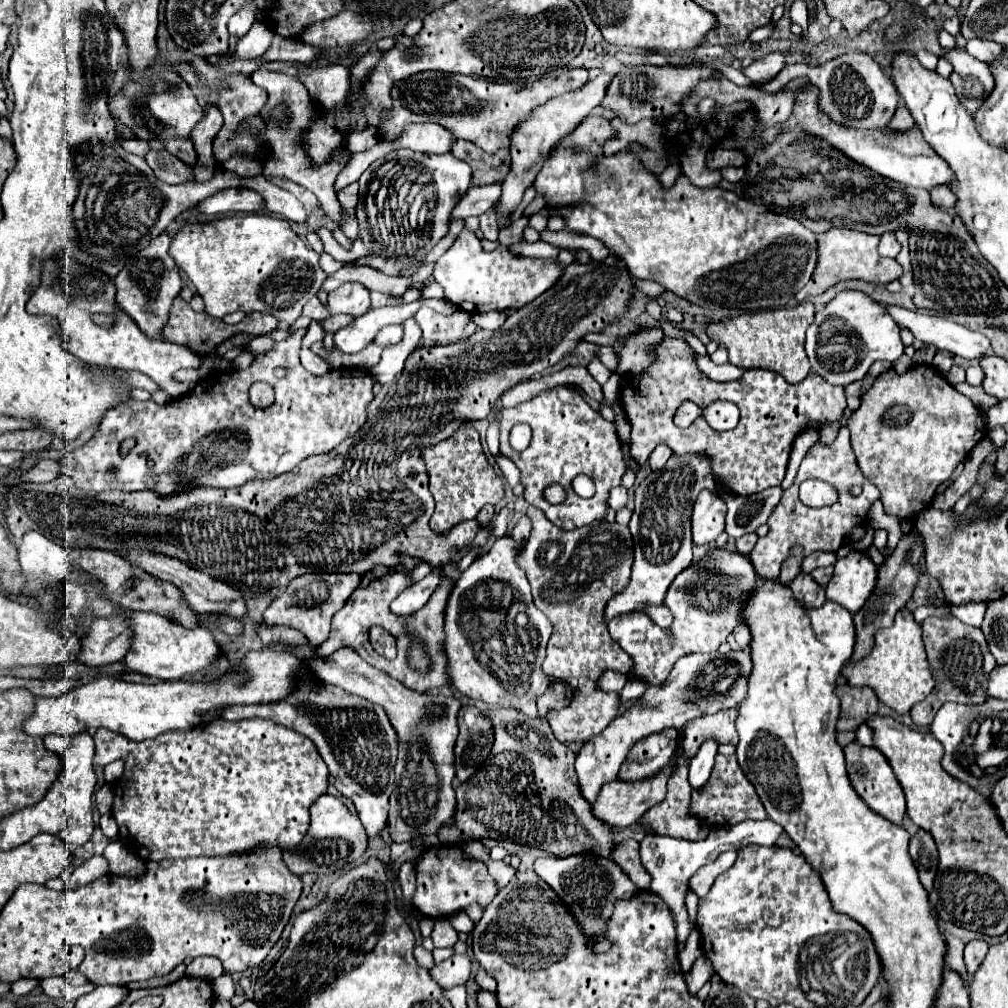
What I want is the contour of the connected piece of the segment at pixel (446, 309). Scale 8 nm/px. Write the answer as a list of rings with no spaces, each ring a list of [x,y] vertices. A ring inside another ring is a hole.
[[[417,299],[407,305],[379,307],[379,309],[365,313],[365,317],[357,317],[351,325],[339,329],[335,333],[335,347],[341,349],[343,353],[357,353],[363,347],[367,347],[385,325],[405,323],[423,305],[429,305],[431,309],[435,309],[441,315],[453,315],[455,311],[459,311],[459,307],[455,307],[455,303],[445,301],[445,299]]]

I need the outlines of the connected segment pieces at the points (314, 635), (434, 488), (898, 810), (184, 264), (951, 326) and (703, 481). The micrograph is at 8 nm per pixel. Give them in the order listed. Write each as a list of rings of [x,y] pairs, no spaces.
[[[333,573],[327,577],[327,585],[321,587],[311,587],[311,575],[301,575],[293,581],[293,585],[289,587],[289,591],[275,599],[263,613],[263,623],[267,627],[275,627],[275,625],[285,625],[285,627],[293,627],[297,631],[301,631],[307,639],[307,643],[311,647],[319,647],[327,637],[329,637],[329,629],[331,629],[331,617],[347,603],[347,599],[351,597],[351,593],[359,587],[361,577],[357,573]]]
[[[471,425],[461,427],[451,439],[425,449],[423,459],[429,471],[429,491],[435,499],[435,513],[431,517],[431,529],[435,533],[449,531],[461,521],[475,519],[483,505],[497,505],[505,497],[505,482],[483,453],[479,433]]]
[[[851,741],[845,747],[845,759],[847,759],[847,773],[849,779],[855,787],[855,791],[863,797],[863,801],[867,801],[867,805],[877,811],[879,815],[883,815],[885,819],[889,819],[891,823],[901,825],[903,817],[905,817],[905,799],[903,799],[903,789],[899,787],[899,783],[895,781],[895,773],[891,771],[887,759],[883,759],[883,753],[875,747],[863,747],[857,741]]]
[[[271,215],[185,223],[171,241],[169,255],[197,287],[205,301],[205,313],[217,319],[233,311],[259,311],[295,323],[305,303],[327,279],[327,273],[319,267],[319,253],[291,229],[287,219]]]
[[[887,307],[887,309],[901,327],[909,327],[919,341],[931,343],[939,347],[939,351],[949,351],[953,355],[977,363],[991,349],[991,343],[983,333],[971,331],[955,321],[919,311],[909,311],[903,307]]]
[[[673,455],[661,471],[647,475],[635,489],[635,509],[629,523],[635,539],[635,563],[631,583],[607,603],[607,621],[629,611],[643,611],[647,605],[661,605],[673,579],[691,565],[691,513],[703,489],[715,489],[709,455]]]

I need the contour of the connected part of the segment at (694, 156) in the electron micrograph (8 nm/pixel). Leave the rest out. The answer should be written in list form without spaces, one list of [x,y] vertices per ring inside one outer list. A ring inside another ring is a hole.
[[[697,149],[685,151],[681,157],[681,167],[683,167],[683,173],[687,175],[687,179],[697,187],[715,187],[723,179],[719,171],[715,171],[715,173],[707,171],[705,151],[697,151]]]

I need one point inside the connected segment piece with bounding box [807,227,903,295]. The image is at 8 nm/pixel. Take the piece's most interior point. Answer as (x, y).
(843, 254)

